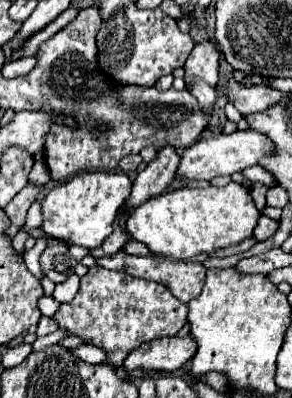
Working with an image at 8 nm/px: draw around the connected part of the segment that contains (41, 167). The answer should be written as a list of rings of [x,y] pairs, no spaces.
[[[38,160],[32,170],[30,170],[30,182],[28,184],[34,184],[34,186],[46,186],[50,182],[50,172],[46,170],[46,162],[44,160]]]

